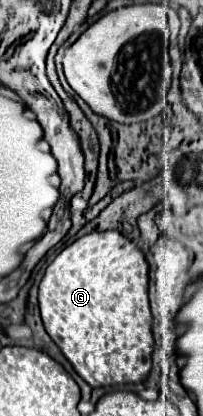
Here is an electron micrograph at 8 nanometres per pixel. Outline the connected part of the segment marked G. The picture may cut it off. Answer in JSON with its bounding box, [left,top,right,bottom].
[39,231,153,385]

